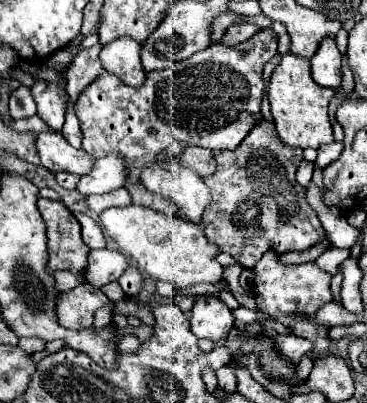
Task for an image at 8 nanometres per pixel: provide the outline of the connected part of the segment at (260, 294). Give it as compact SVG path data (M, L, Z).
M329 247L327 251L323 251L319 257L317 257L317 263L319 267L323 267L323 271L313 263L303 263L303 265L283 265L279 263L279 253L275 251L267 251L261 261L255 265L255 285L253 285L253 295L255 295L255 301L257 301L257 307L263 309L265 313L269 313L275 321L281 321L285 325L291 327L291 333L293 335L299 335L299 337L307 337L315 343L315 353L321 353L325 351L331 341L327 339L327 327L321 327L321 325L315 325L311 321L305 321L305 319L295 319L293 313L299 311L299 313L315 313L321 305L325 305L329 299L333 299L331 295L331 289L329 289L329 275L333 277L337 273L337 267L339 263L343 263L347 257L351 255L351 251L347 249L339 249L339 247Z

